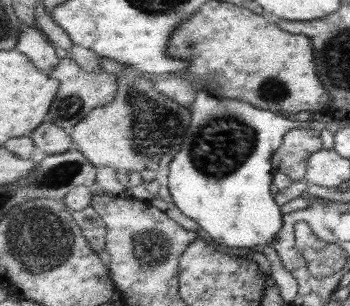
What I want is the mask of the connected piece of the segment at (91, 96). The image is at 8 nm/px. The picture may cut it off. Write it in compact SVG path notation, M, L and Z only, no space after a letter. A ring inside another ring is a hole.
M66 56L60 60L59 66L49 74L60 82L60 90L48 114L48 122L61 126L69 135L73 135L75 126L79 125L92 110L98 106L111 104L116 100L120 82L117 75L109 72L87 72L71 57Z

